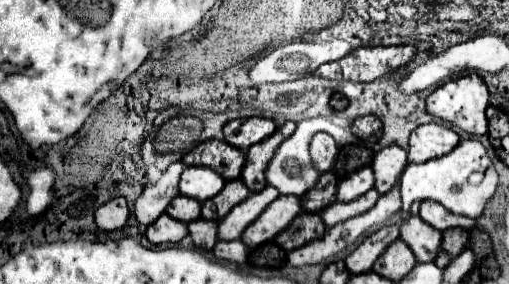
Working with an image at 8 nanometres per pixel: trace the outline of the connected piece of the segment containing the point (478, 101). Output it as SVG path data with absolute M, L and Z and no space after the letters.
M477 73L459 77L457 81L449 81L449 83L437 87L427 97L427 111L431 115L435 115L443 121L451 121L471 135L485 135L487 133L487 117L485 117L487 107L489 107L489 91Z

